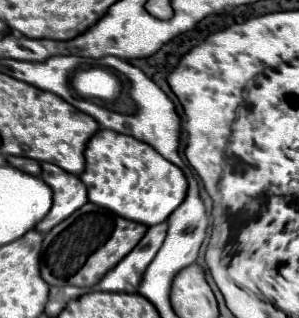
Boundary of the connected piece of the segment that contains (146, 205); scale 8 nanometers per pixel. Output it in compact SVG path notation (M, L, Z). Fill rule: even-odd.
M100 129L86 145L86 169L80 175L88 187L88 199L124 219L138 221L142 225L164 223L178 205L186 199L188 179L184 171L164 159L150 145L116 131Z

